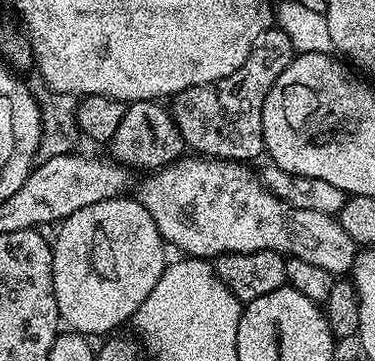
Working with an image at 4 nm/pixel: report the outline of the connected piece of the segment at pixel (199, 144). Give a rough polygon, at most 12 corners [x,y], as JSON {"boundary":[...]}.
{"boundary":[[272,26],[169,111],[192,153],[252,162],[273,82],[296,55]]}

